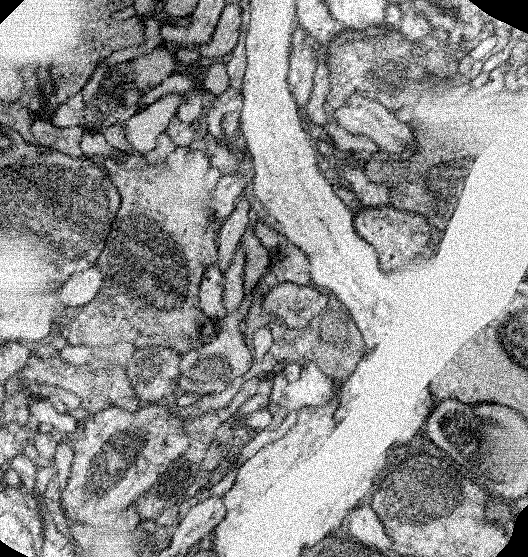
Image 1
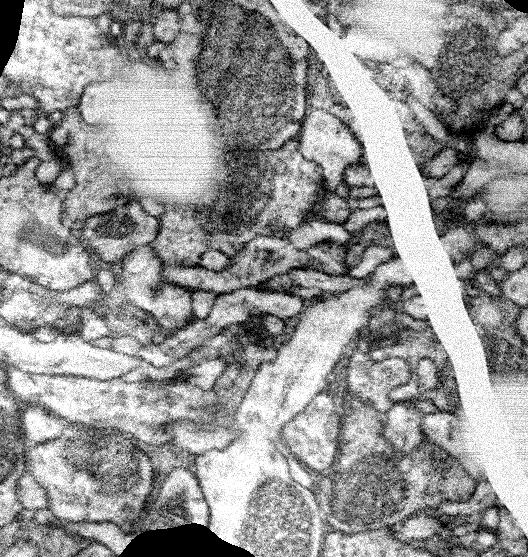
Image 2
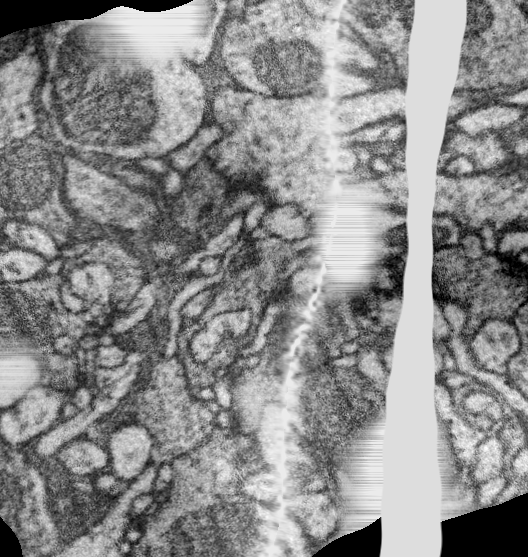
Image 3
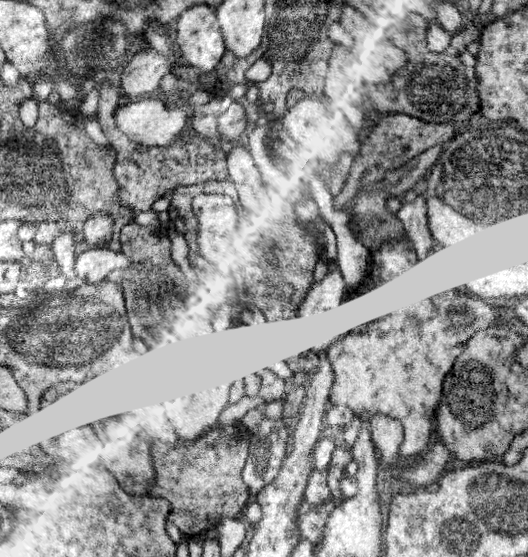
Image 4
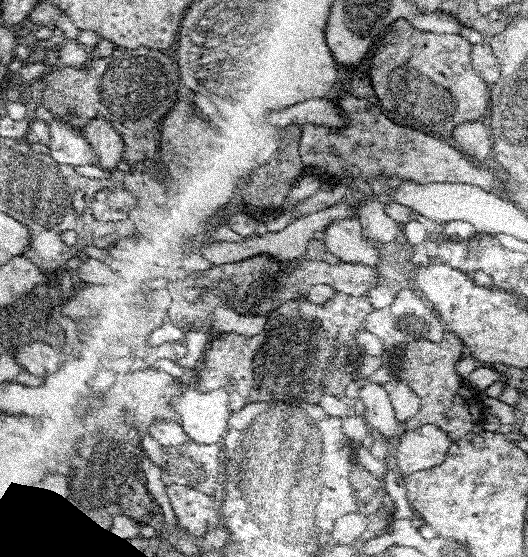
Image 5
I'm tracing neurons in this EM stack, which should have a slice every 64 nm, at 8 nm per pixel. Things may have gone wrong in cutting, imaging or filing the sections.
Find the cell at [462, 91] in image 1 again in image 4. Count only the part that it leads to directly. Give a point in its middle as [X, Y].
[355, 24]

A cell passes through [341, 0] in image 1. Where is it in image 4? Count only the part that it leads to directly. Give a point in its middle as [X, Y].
[241, 14]

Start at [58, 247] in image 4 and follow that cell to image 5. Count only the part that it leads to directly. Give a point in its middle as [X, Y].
[168, 433]

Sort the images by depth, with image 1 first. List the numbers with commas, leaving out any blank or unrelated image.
1, 2, 5, 3, 4

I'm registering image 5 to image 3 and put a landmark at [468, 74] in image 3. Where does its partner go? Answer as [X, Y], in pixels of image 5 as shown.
[525, 195]

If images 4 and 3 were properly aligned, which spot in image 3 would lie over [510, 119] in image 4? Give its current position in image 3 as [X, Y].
[34, 99]

